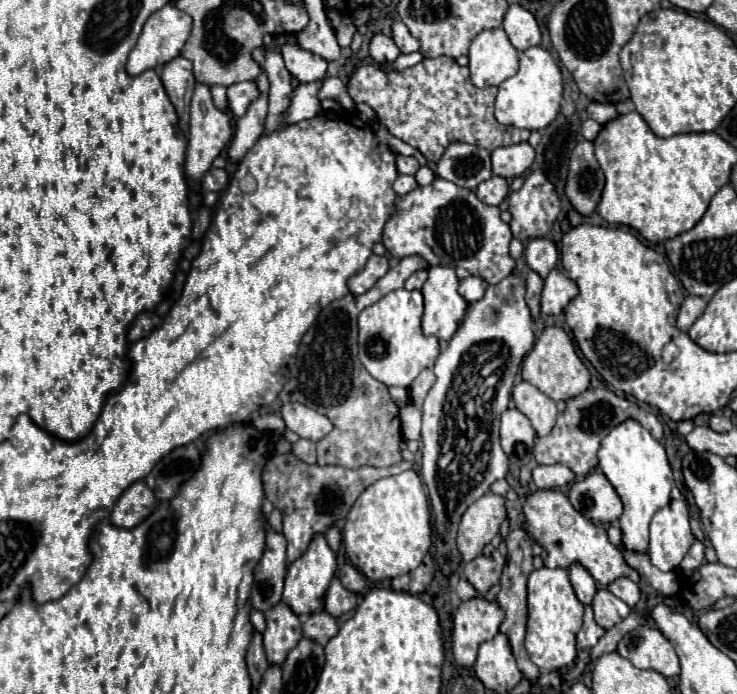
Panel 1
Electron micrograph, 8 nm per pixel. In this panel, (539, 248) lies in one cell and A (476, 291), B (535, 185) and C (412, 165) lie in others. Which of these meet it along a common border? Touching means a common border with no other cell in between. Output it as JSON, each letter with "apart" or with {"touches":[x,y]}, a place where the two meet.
{"A":"apart","B":{"touches":[536,237]},"C":"apart"}

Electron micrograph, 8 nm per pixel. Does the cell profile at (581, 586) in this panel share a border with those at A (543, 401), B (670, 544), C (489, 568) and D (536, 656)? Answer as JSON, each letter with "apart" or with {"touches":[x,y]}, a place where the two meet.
{"A":"apart","B":"apart","C":"apart","D":{"touches":[573,589]}}

